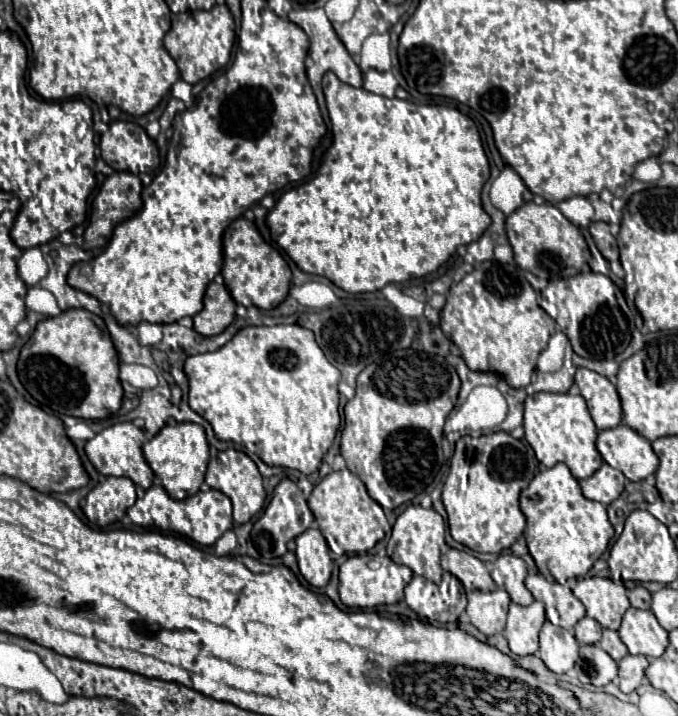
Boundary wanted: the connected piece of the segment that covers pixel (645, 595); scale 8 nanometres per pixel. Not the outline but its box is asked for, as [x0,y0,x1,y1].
[628,584,652,610]

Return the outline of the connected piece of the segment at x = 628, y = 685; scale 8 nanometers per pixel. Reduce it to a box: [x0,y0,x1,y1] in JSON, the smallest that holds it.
[618,654,648,694]

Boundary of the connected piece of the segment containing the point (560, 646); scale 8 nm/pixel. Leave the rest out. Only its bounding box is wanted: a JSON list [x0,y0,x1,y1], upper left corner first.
[540,620,578,674]

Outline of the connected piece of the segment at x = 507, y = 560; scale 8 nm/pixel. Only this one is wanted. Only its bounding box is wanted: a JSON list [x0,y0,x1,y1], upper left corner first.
[491,554,534,606]

